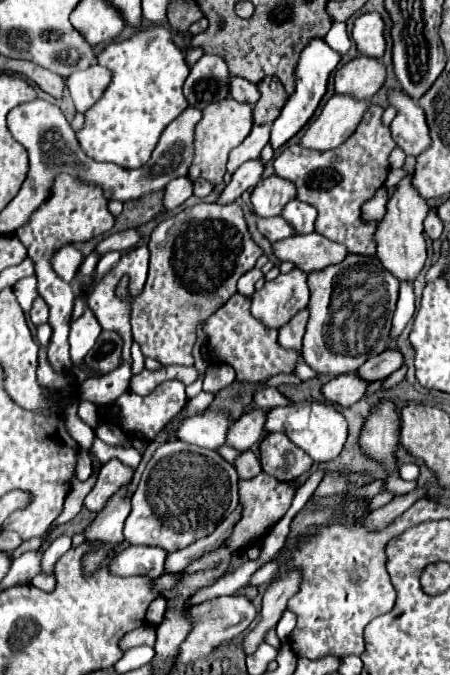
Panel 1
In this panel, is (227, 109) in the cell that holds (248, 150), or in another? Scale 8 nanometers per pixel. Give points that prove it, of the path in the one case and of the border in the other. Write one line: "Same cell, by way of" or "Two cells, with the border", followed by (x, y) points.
Two cells, with the border (227, 172), (230, 152), (236, 146), (242, 144), (255, 125)

